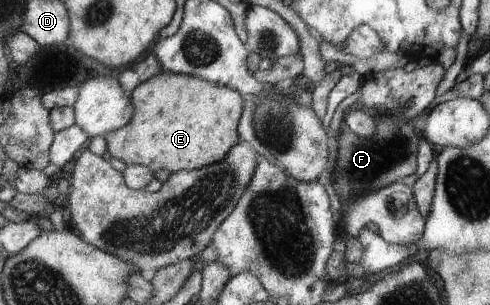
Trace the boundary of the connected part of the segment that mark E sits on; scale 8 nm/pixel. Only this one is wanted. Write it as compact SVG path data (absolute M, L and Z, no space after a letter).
M160 72L138 85L132 91L130 99L135 109L131 122L105 136L108 153L122 160L127 166L144 165L153 173L164 169L170 174L181 170L199 169L226 159L232 147L238 143L236 127L242 113L242 95L232 88L210 83L195 76Z

